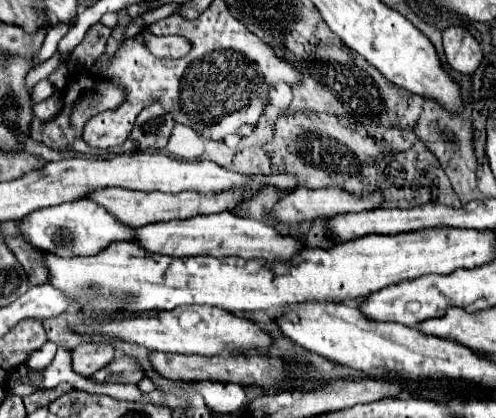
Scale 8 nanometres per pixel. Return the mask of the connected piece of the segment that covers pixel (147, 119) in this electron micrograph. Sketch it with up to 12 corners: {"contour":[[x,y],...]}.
{"contour":[[155,101],[145,107],[121,147],[107,153],[157,151],[175,121]]}

